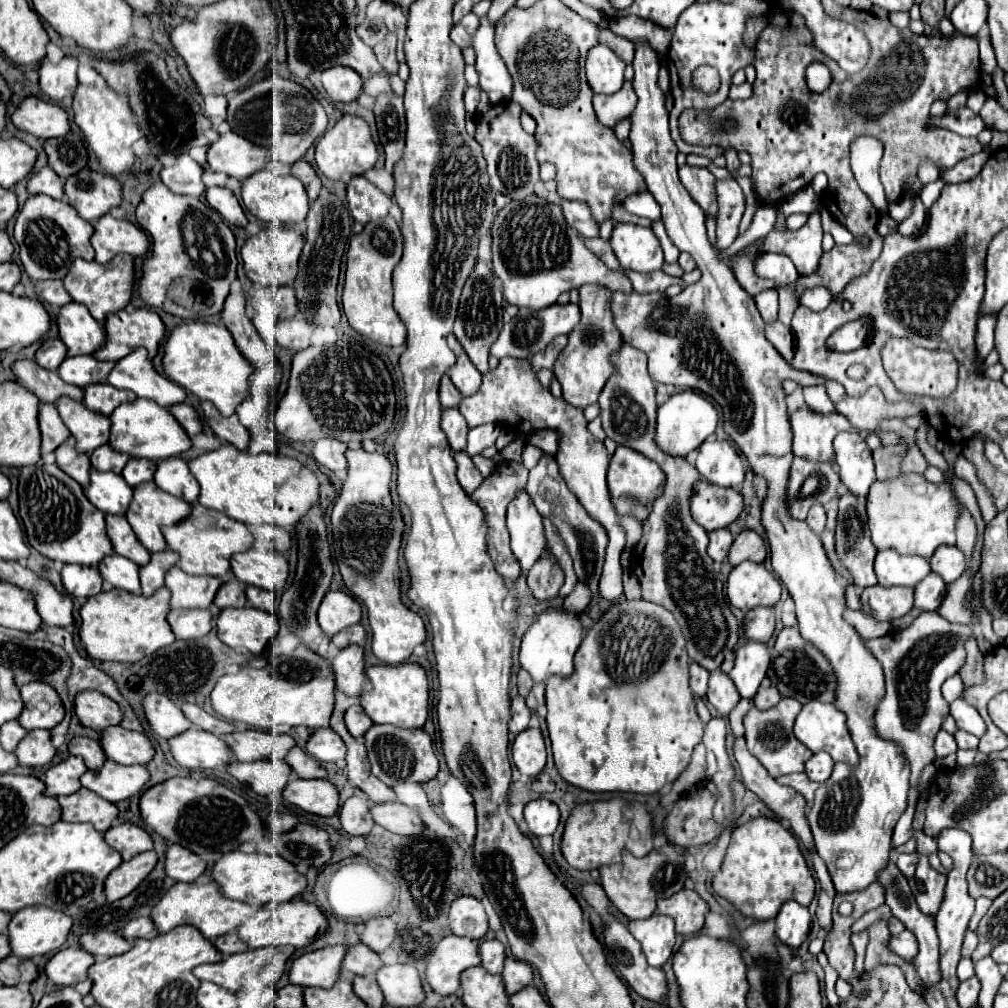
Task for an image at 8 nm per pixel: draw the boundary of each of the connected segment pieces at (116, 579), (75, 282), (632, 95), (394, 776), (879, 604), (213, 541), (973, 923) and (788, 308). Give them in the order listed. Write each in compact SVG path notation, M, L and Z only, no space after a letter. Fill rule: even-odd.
M108 555L100 561L98 571L104 581L108 581L116 589L124 589L130 593L140 593L140 579L138 579L138 565L128 561L122 555Z
M120 253L116 255L110 263L102 265L96 261L84 261L84 259L74 259L68 275L64 277L64 287L70 293L70 297L88 307L90 315L96 321L104 321L110 313L116 313L118 309L122 309L132 295L132 285L134 285L134 257Z
M625 81L624 87L612 95L594 95L594 111L598 123L614 129L622 119L628 119L636 107L636 93L631 81Z
M372 725L364 735L364 743L368 749L368 761L372 765L372 773L388 787L394 787L396 783L406 781L406 779L424 783L424 781L434 779L438 773L438 759L432 749L432 739L424 729Z
M872 585L866 587L860 595L864 611L874 615L878 621L892 621L904 617L914 607L914 589L912 587L884 587Z
M200 503L192 505L192 513L188 519L184 519L176 525L164 527L162 535L166 537L168 549L172 549L180 555L180 561L176 565L188 575L224 577L230 569L230 557L234 553L248 551L254 543L254 537L244 523L230 519L228 515L220 515L216 511L210 511L210 509L202 507Z
M986 897L976 899L976 911L974 911L974 915L972 915L970 923L968 923L968 929L970 929L970 931L976 931L976 927L978 927L978 923L980 923L980 919L986 915L986 911L988 911L988 907L990 907L990 905L992 905L992 899L986 899Z
M792 285L778 287L778 295L780 295L780 311L778 311L778 319L780 319L784 325L790 325L792 313L794 313L796 307L798 307L798 295L796 295L796 291L794 291Z

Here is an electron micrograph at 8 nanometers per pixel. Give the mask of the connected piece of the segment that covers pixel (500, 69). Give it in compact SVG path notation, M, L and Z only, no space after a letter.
M484 15L480 27L472 37L472 47L476 51L476 71L480 75L480 87L488 93L490 103L508 101L512 95L510 73L494 47L494 23Z

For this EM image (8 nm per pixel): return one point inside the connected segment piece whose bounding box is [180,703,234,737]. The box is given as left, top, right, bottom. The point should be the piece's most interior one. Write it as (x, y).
(196, 715)

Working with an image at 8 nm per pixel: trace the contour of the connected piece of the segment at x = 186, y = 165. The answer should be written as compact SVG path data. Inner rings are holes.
M180 155L172 167L164 167L162 183L176 195L192 195L202 197L206 187L202 183L202 167L188 155Z

